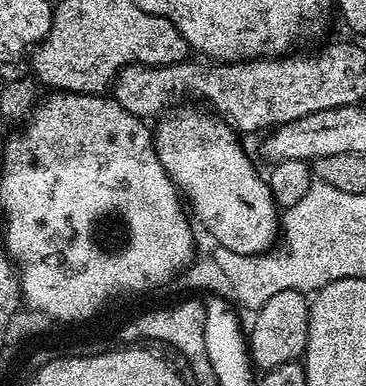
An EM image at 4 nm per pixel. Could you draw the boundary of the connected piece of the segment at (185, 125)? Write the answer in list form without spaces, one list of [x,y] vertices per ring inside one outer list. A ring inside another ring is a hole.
[[[175,110],[165,113],[154,126],[156,155],[186,199],[194,218],[196,213],[195,221],[212,233],[216,246],[230,248],[230,252],[271,251],[277,245],[282,218],[267,177],[262,170],[260,174],[243,144],[236,139],[237,131],[215,113]]]

